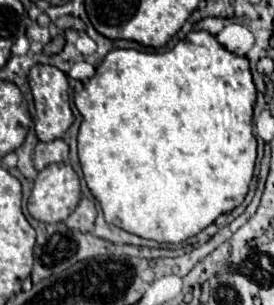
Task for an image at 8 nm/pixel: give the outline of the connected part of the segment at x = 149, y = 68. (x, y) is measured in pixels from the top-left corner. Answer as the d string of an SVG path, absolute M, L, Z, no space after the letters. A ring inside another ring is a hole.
M190 32L184 40L180 40L168 52L140 52L140 50L112 50L104 56L102 64L96 68L96 74L84 84L84 88L74 96L74 104L82 114L82 124L77 136L78 158L84 172L84 180L92 192L92 196L100 202L104 210L104 218L108 224L116 224L126 232L136 236L144 236L156 242L180 244L190 236L196 236L206 226L210 226L220 214L234 210L246 198L254 162L256 162L256 137L252 132L252 114L256 106L256 86L250 72L250 62L246 56L238 56L224 46L210 34L210 32Z

